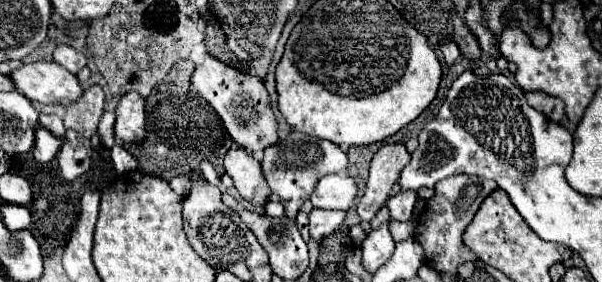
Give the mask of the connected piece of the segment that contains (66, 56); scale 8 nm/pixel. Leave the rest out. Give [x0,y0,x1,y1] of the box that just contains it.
[53,46,87,74]

